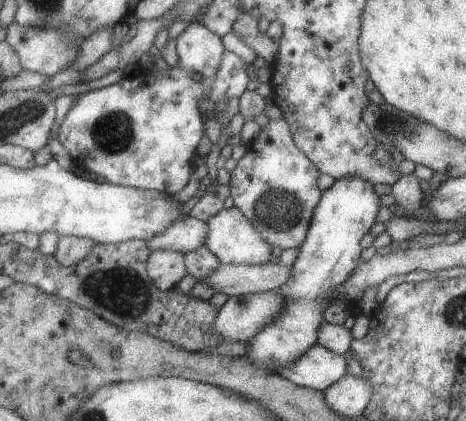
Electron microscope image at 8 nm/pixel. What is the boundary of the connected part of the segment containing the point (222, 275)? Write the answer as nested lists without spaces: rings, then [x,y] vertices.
[[[275,264],[267,265],[229,265],[213,273],[208,283],[219,293],[226,293],[230,298],[259,292],[268,292],[285,287],[285,283],[293,277],[295,267]]]

